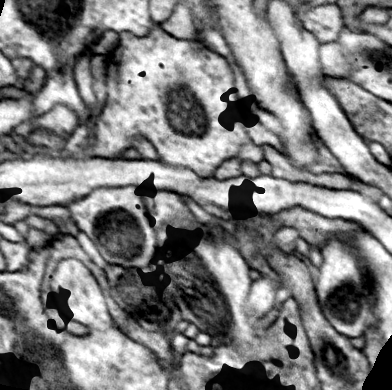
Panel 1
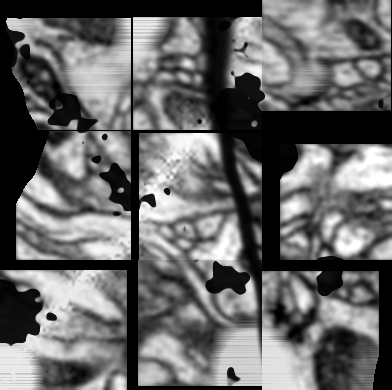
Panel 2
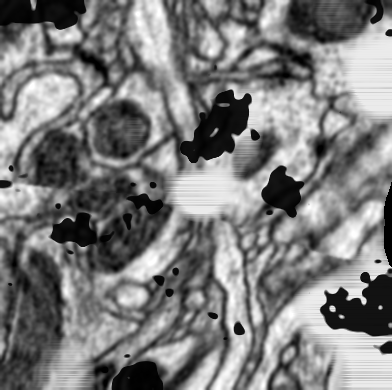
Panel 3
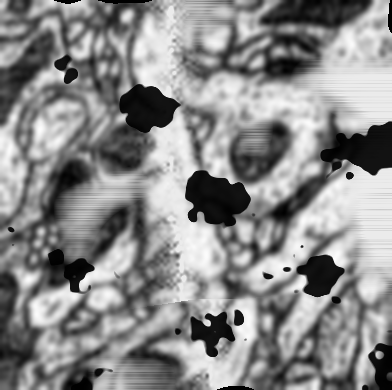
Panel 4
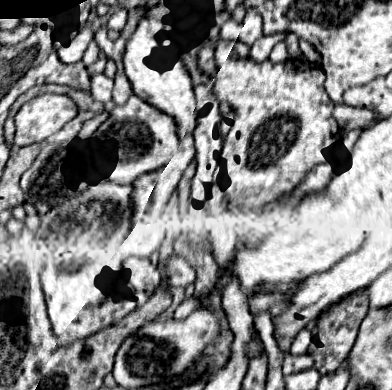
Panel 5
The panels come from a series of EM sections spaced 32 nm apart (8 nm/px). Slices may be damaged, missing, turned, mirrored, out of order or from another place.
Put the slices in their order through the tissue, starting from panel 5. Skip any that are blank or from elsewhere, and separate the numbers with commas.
5, 4, 1, 3, 2

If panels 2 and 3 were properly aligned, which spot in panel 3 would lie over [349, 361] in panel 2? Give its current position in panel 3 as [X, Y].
[322, 8]

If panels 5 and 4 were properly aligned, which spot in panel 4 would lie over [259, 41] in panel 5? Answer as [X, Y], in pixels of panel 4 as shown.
[234, 50]

